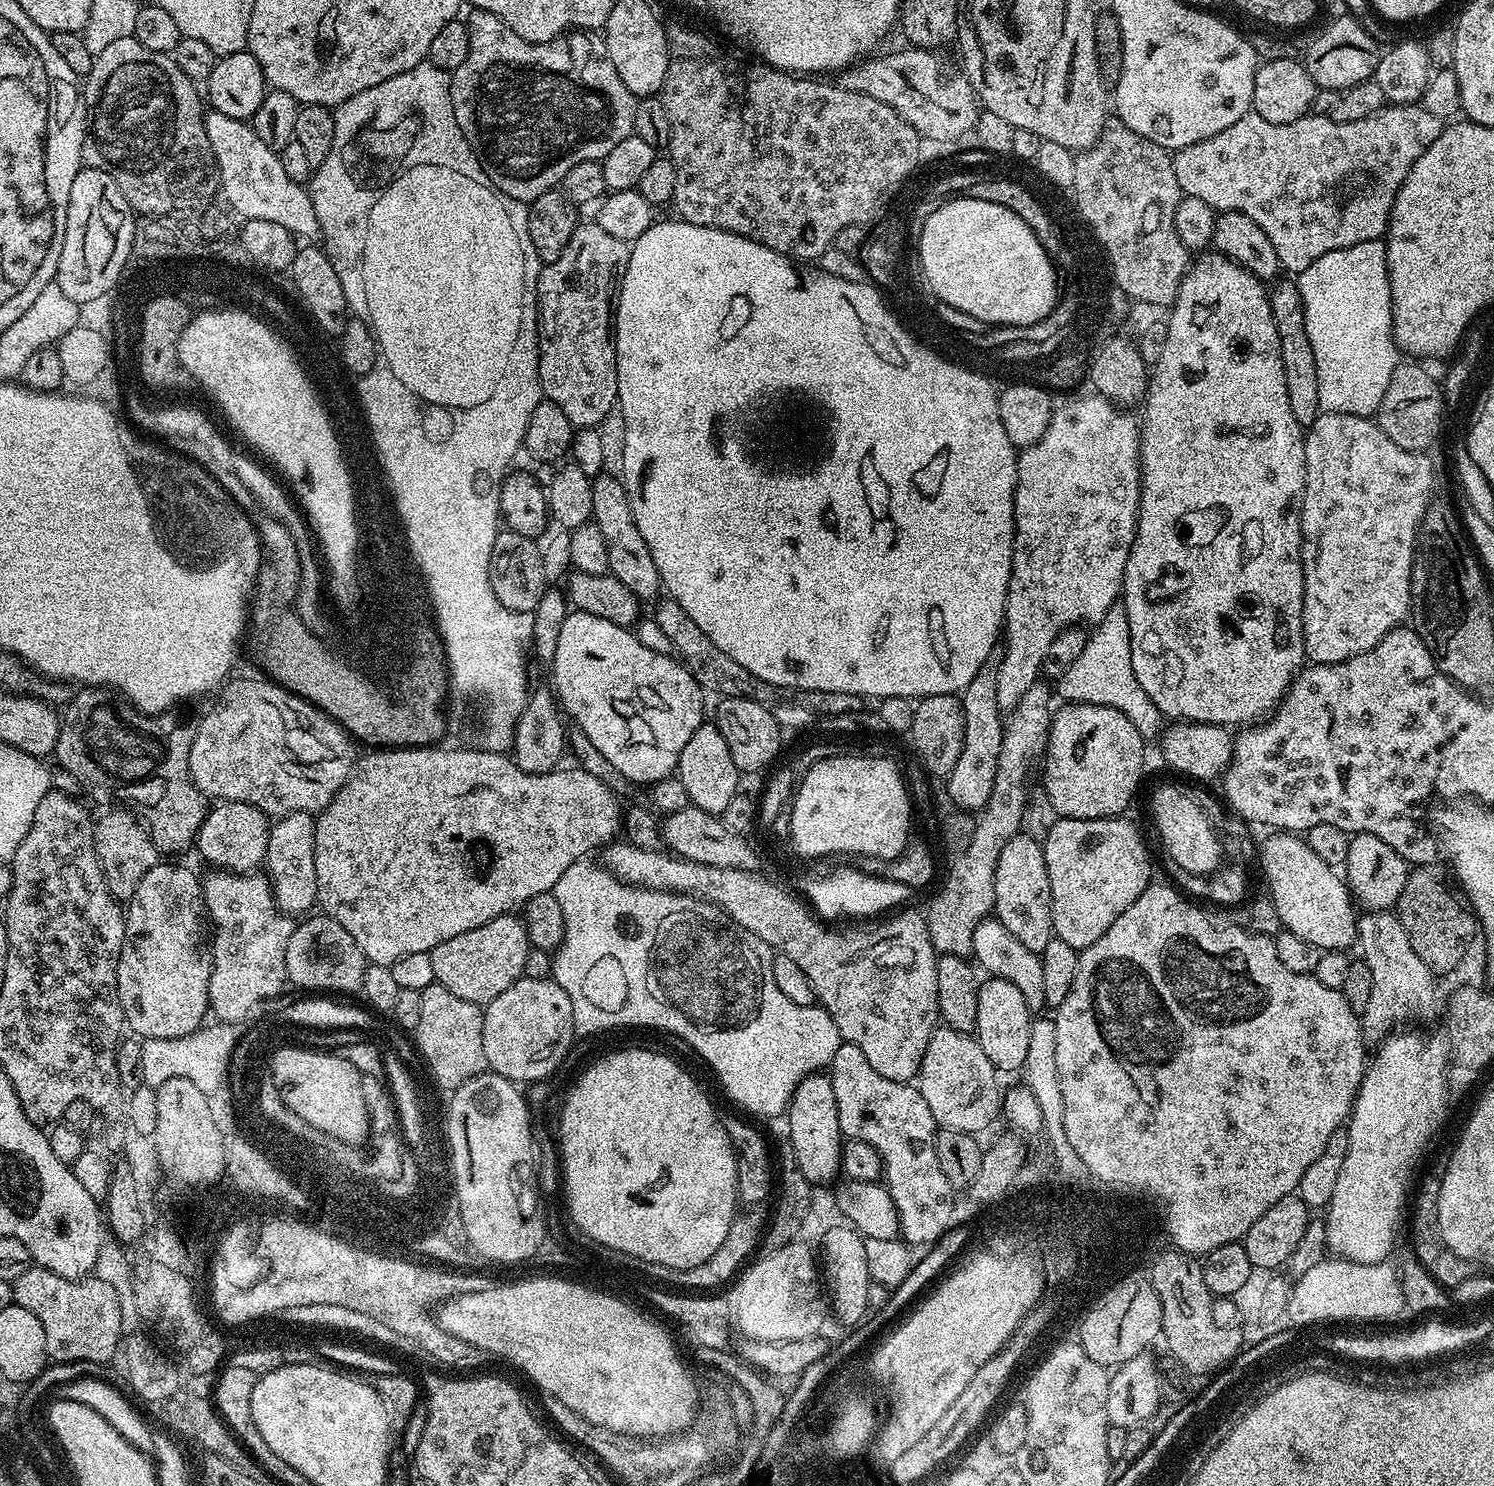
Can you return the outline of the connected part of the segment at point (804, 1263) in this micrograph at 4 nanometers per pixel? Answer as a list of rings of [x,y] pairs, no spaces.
[[[789,1242],[778,1250],[757,1255],[735,1277],[730,1293],[731,1319],[737,1329],[740,1327],[744,1338],[786,1342],[794,1338],[810,1338],[821,1331],[824,1312],[826,1316],[826,1296],[822,1291],[818,1260],[814,1252],[813,1256],[806,1245]]]

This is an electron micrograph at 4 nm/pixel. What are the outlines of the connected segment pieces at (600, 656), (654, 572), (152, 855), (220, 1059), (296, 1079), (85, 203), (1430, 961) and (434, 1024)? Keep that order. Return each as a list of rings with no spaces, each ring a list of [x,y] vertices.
[[[575,610],[569,611],[559,631],[557,650],[550,663],[551,687],[559,707],[573,725],[581,728],[590,738],[598,754],[614,766],[614,770],[631,780],[633,785],[651,786],[675,773],[686,742],[694,730],[705,723],[704,699],[706,693],[675,655],[654,654],[654,650],[638,642],[635,631],[594,618]]]
[[[601,474],[592,480],[592,520],[598,530],[602,530],[602,538],[606,538],[606,554],[610,558],[608,571],[641,602],[655,601],[662,592],[658,566],[654,566],[654,558],[650,558],[650,546],[646,546],[646,538],[639,532],[638,522],[634,522],[634,510],[623,479],[616,477],[615,480],[608,475]]]
[[[120,806],[95,821],[94,850],[98,854],[100,869],[104,871],[104,880],[108,883],[110,894],[117,902],[131,900],[138,882],[158,863],[158,853],[147,827],[135,811]]]
[[[210,1024],[201,1026],[182,1038],[144,1040],[141,1050],[145,1085],[157,1088],[162,1086],[162,1082],[170,1082],[170,1078],[190,1078],[190,1082],[194,1082],[194,1086],[198,1086],[198,1090],[203,1092],[215,1094],[219,1088],[223,1089],[228,1078],[228,1063],[238,1039],[238,1032],[230,1024]]]
[[[280,1048],[272,1053],[270,1077],[276,1084],[286,1106],[303,1118],[310,1126],[317,1127],[334,1138],[350,1145],[363,1145],[363,1140],[370,1136],[366,1099],[362,1094],[361,1072],[342,1054],[331,1056],[328,1052],[315,1052],[312,1048]]]
[[[81,167],[74,178],[74,186],[70,186],[66,234],[55,278],[68,298],[89,300],[89,297],[99,296],[116,280],[131,239],[131,220],[124,201],[120,192],[116,191],[110,174],[97,168]]]
[[[1409,871],[1394,911],[1402,922],[1402,930],[1406,930],[1406,938],[1410,938],[1410,946],[1414,946],[1414,954],[1426,962],[1428,969],[1433,974],[1452,972],[1463,962],[1472,939],[1475,936],[1477,939],[1478,921],[1463,903],[1460,905],[1448,893],[1442,881],[1435,880],[1428,872],[1431,871]]]
[[[431,984],[420,991],[422,1003],[418,1005],[418,1026],[414,1033],[416,1048],[420,1051],[420,1056],[424,1059],[423,1067],[429,1074],[436,1072],[440,1083],[453,1086],[465,1083],[470,1078],[474,1078],[479,1072],[488,1068],[486,1062],[486,1050],[482,1050],[482,1022],[484,1021],[484,1008],[474,1002],[466,1002],[466,998],[458,998],[446,990],[446,986],[441,984]]]

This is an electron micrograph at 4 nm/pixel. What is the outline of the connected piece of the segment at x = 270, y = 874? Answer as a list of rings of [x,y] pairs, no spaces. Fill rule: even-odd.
[[[295,812],[279,817],[268,830],[268,849],[264,855],[266,875],[272,882],[272,896],[277,908],[293,918],[311,913],[318,904],[318,874],[314,870],[315,841],[316,820],[311,812]]]

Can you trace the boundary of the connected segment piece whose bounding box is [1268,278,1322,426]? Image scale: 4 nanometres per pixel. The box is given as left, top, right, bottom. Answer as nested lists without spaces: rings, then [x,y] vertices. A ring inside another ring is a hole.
[[[1277,279],[1268,292],[1268,301],[1274,314],[1274,326],[1278,326],[1278,338],[1282,346],[1282,370],[1286,370],[1286,394],[1290,398],[1290,411],[1301,426],[1313,424],[1322,415],[1318,402],[1318,366],[1314,366],[1314,349],[1310,347],[1310,338],[1306,338],[1302,294],[1296,280]]]

